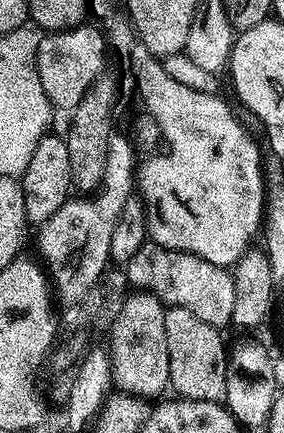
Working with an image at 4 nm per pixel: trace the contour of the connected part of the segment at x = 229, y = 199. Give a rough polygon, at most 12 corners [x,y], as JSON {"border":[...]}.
{"border":[[133,45],[170,153],[139,167],[153,243],[226,268],[264,220],[264,162],[218,94]]}

